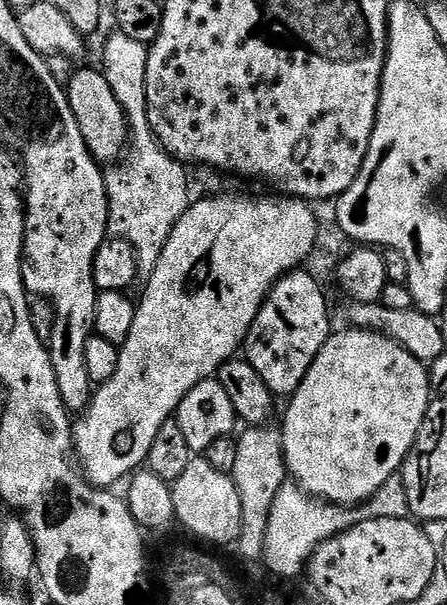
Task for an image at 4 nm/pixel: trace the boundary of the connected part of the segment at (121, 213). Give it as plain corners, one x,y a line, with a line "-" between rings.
110,32
105,40
103,71
107,82
111,82
111,91
115,93
119,106
123,106
125,111
129,139
121,159
104,169
105,193
109,203
108,235
131,242
137,252
138,265
152,270
159,262
159,254
163,254
163,246
167,246
171,238
171,230
175,230
175,222
183,218
190,206
191,176
185,173
188,172
186,165
162,150
157,135
151,130
147,106
148,47
135,42
135,38
127,38
127,34
122,32

